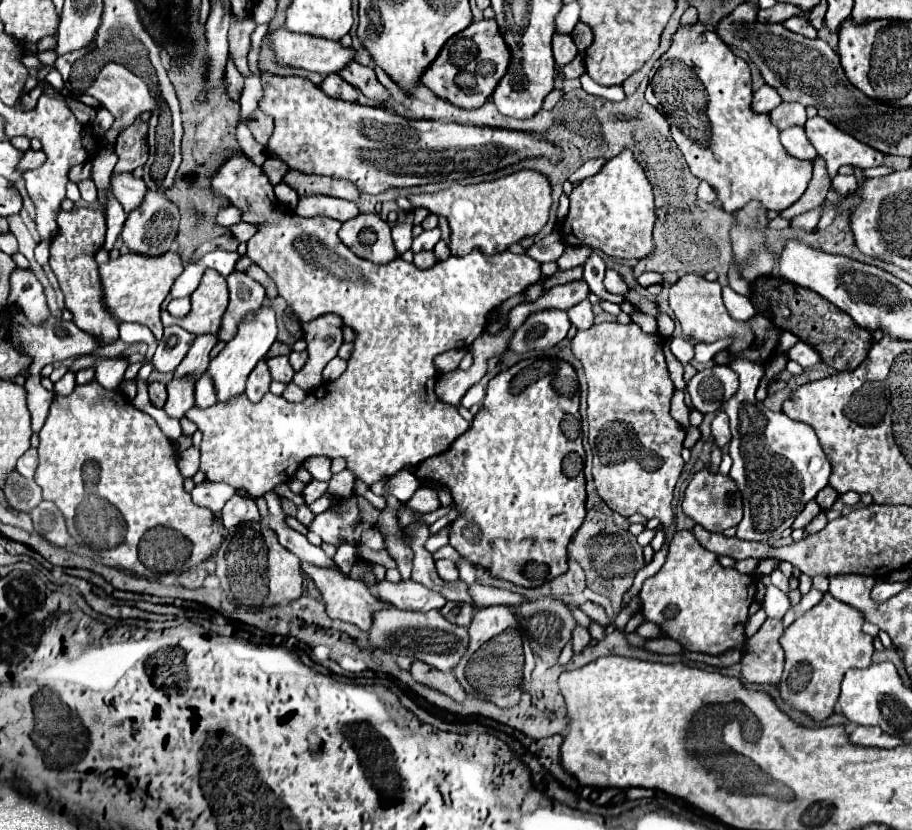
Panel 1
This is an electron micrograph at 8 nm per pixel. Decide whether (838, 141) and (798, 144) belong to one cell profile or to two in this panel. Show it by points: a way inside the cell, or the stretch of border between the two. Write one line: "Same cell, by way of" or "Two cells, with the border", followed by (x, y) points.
Two cells, with the border (804, 127), (807, 138), (809, 139), (809, 142), (811, 142), (811, 144), (815, 147), (815, 150), (817, 150), (817, 152), (819, 153), (819, 157)

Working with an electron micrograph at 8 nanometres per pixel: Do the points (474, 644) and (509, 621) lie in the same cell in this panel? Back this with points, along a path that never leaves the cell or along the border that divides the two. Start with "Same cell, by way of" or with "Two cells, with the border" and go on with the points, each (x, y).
Same cell, by way of (494, 629)

